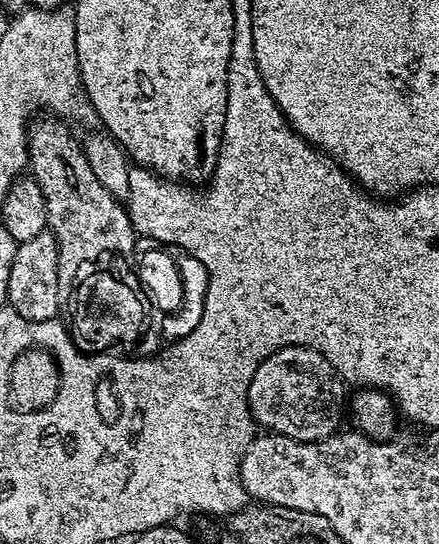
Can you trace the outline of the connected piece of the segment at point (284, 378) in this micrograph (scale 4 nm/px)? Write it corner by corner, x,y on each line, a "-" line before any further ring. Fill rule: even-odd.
286,346
263,360
250,381
248,398
252,403
253,421
263,431
283,434
297,442
319,442
335,433
343,425
342,410
344,414
348,394
326,394
326,390
308,392
314,386
312,370
320,370
320,364
326,368
320,378
324,378
324,374
334,378
338,374
332,364
328,364
328,360
324,360
324,356
311,346
-
314,356
320,356
320,360
314,360

